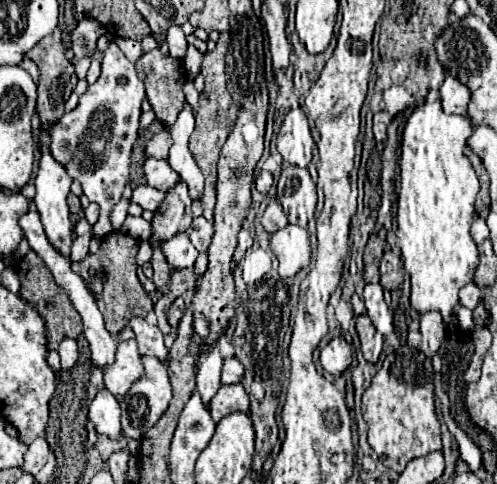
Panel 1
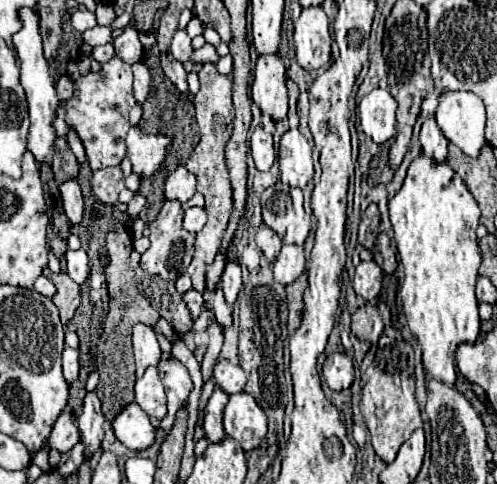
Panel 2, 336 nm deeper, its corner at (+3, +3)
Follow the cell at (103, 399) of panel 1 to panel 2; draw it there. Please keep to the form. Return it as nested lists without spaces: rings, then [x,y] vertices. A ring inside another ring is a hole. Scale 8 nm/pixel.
[[[137,403],[125,405],[111,421],[111,425],[115,437],[133,451],[147,449],[155,439],[155,427],[151,427],[147,413]]]

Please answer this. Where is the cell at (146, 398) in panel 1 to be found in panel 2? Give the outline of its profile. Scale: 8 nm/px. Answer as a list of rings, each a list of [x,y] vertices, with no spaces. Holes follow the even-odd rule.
[[[149,367],[141,379],[135,381],[135,403],[153,419],[161,421],[167,415],[165,389],[155,367]]]

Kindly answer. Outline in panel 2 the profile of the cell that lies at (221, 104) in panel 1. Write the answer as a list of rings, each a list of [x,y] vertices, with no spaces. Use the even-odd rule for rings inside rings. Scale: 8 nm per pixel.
[[[205,63],[199,71],[199,83],[201,89],[199,93],[193,97],[193,105],[195,105],[195,119],[199,125],[199,143],[193,149],[193,153],[189,155],[185,167],[197,177],[197,191],[205,197],[205,211],[207,211],[207,223],[205,227],[197,233],[197,241],[195,241],[195,255],[193,261],[187,269],[187,273],[191,275],[193,287],[201,293],[205,289],[205,265],[209,265],[209,261],[213,261],[213,257],[217,255],[217,249],[221,247],[221,237],[225,233],[225,225],[229,221],[229,213],[231,213],[231,189],[229,189],[229,175],[225,169],[225,157],[223,157],[223,149],[225,143],[229,139],[231,127],[233,127],[233,103],[231,103],[231,75],[221,75],[215,67],[215,63]]]

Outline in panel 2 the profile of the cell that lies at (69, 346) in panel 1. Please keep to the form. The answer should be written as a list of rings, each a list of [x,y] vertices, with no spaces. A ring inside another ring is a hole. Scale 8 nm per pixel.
[[[65,347],[63,349],[63,375],[67,383],[75,381],[79,375],[79,359],[77,359],[77,349]]]

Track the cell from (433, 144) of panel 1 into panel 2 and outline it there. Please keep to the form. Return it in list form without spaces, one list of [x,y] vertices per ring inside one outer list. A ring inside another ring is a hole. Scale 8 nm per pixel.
[[[419,153],[407,169],[401,191],[389,201],[389,217],[405,267],[405,281],[399,291],[403,313],[423,349],[425,375],[453,385],[457,347],[475,341],[479,335],[475,299],[477,269],[481,265],[475,235],[481,217],[479,205],[447,161],[437,163],[431,155]]]

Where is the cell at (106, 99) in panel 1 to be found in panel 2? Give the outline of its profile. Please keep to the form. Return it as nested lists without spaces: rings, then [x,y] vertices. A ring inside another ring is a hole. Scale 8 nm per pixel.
[[[113,57],[111,61],[101,65],[101,71],[87,73],[79,77],[73,85],[73,97],[65,103],[65,123],[77,131],[91,169],[97,171],[103,167],[119,165],[127,153],[125,135],[131,127],[129,111],[137,103],[133,97],[131,67],[119,57]]]

